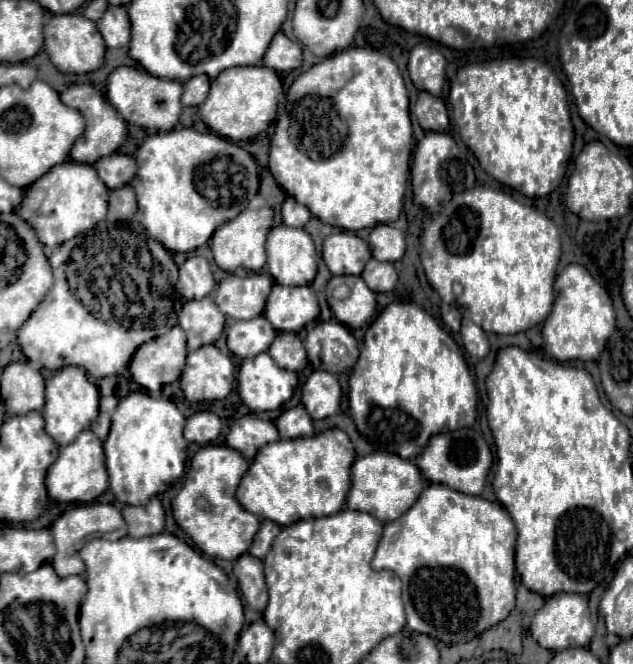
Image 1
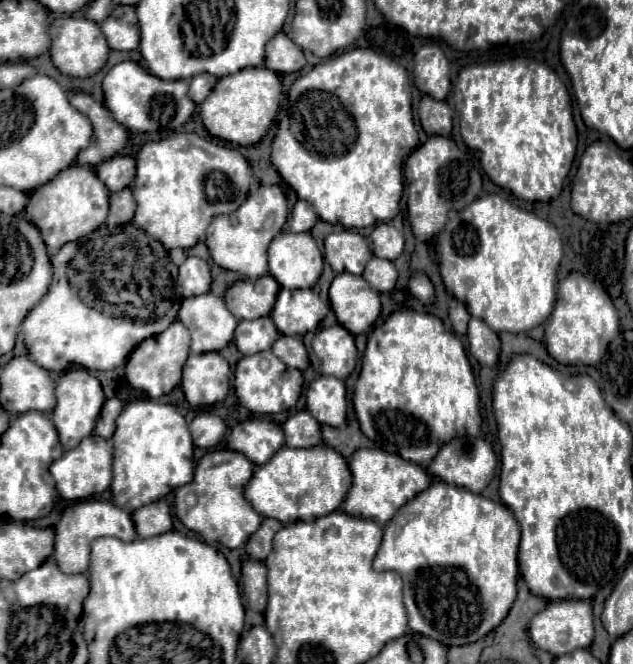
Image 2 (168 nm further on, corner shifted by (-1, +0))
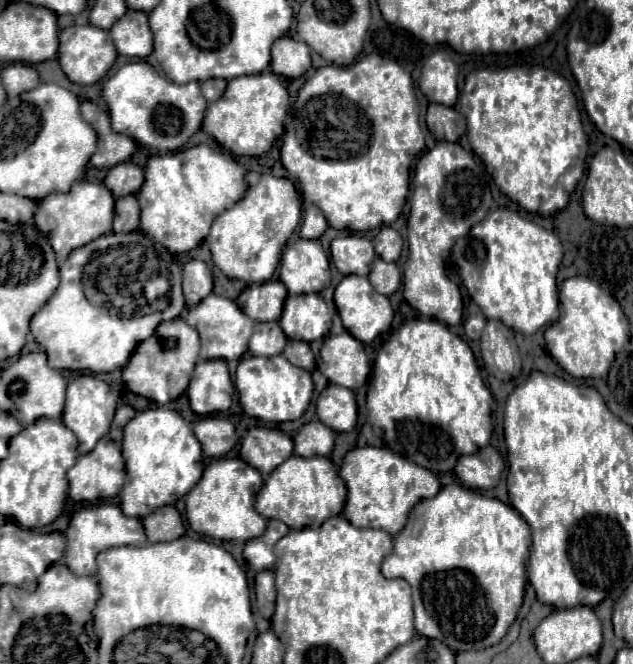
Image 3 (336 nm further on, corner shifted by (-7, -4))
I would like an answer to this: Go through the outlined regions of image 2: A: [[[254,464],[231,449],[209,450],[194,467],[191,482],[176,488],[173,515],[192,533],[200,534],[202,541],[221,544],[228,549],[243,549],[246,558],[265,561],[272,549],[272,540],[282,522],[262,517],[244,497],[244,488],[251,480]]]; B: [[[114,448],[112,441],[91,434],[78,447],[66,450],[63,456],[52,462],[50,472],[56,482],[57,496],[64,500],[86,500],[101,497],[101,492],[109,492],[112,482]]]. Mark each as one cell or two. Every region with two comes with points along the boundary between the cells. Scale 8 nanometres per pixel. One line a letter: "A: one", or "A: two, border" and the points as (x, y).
A: two, border (263, 518), (258, 528), (246, 540), (243, 548)
B: one

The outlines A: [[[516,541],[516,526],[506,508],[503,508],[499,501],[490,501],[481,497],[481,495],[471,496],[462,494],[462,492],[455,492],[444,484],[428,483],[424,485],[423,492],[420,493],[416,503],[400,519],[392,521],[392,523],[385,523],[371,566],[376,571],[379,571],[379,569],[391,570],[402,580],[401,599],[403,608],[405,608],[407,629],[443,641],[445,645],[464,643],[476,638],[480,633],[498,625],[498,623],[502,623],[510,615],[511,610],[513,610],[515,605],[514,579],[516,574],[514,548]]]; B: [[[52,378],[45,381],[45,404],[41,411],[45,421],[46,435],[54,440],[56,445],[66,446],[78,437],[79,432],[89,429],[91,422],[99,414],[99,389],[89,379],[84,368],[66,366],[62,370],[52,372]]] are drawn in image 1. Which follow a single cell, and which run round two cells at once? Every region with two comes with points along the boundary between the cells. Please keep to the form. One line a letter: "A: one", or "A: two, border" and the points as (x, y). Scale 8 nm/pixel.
A: one
B: one

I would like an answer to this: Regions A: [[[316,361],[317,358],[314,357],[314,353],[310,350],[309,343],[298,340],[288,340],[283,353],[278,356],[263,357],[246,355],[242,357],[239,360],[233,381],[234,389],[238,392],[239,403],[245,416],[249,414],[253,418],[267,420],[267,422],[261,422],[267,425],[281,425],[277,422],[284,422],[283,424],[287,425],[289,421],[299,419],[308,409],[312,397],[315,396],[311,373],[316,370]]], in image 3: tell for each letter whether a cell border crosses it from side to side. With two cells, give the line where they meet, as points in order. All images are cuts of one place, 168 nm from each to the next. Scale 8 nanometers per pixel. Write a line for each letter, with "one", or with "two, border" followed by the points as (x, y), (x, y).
A: two, border (281, 355), (291, 363), (303, 367), (310, 373)

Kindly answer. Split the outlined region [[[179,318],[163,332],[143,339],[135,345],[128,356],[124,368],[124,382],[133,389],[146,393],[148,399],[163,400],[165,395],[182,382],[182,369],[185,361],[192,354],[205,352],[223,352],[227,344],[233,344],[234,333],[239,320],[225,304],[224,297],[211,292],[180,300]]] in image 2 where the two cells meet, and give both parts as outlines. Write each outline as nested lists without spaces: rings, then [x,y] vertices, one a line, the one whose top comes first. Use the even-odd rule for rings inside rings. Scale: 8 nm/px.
[[[208,291],[200,296],[182,299],[178,306],[180,323],[191,333],[190,353],[199,355],[205,352],[223,352],[227,344],[233,344],[235,329],[240,321],[227,309],[224,297]]]
[[[175,319],[163,332],[143,339],[135,345],[128,356],[124,368],[124,382],[133,389],[146,393],[148,399],[163,400],[165,395],[182,382],[182,369],[190,356],[191,333],[188,328]]]

